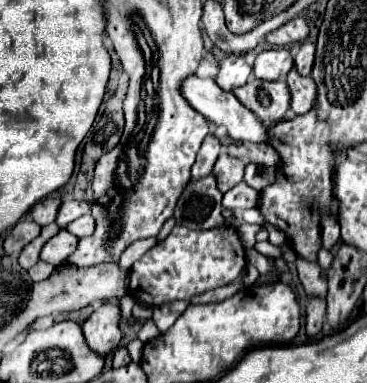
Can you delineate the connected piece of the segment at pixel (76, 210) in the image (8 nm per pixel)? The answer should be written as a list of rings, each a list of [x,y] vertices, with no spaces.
[[[64,200],[60,204],[60,216],[56,216],[56,224],[60,228],[66,228],[68,222],[84,216],[90,212],[90,204],[88,202],[78,202],[78,200]]]

